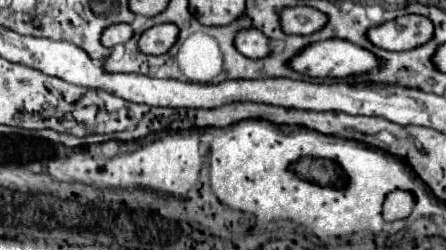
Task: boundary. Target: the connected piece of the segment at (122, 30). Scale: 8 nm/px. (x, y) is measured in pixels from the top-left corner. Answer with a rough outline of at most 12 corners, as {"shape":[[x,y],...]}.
{"shape":[[112,25],[102,33],[104,47],[124,45],[134,35],[132,25]]}

